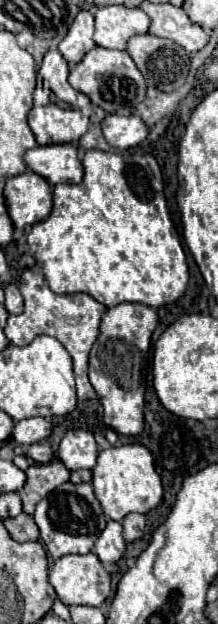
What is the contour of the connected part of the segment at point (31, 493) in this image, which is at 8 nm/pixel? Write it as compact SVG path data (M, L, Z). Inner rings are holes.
M52 459L46 465L30 465L26 471L26 485L18 491L24 513L34 515L34 507L40 499L44 499L54 487L66 483L70 479L70 471L60 459Z

